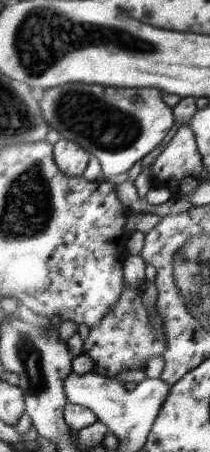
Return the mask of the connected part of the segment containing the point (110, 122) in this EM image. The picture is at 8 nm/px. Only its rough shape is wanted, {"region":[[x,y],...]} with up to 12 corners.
{"region":[[65,83],[39,107],[62,137],[128,172],[177,126],[155,88]]}

